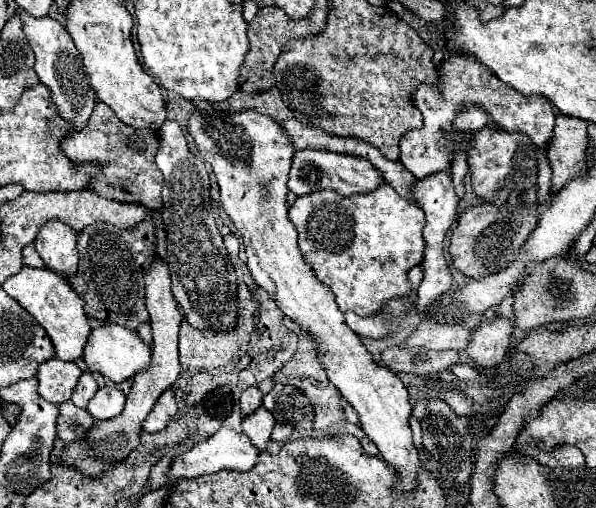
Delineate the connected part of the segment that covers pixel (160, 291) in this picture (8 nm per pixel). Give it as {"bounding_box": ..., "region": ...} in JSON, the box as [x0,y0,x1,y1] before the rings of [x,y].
{"bounding_box":[62,257,180,475],"region":[[[156,257],[150,265],[150,271],[144,273],[144,283],[146,283],[146,309],[150,313],[150,325],[154,331],[154,343],[152,343],[152,363],[150,369],[144,369],[142,373],[136,373],[132,389],[126,399],[124,411],[110,419],[110,421],[96,421],[94,429],[88,433],[88,437],[74,447],[66,447],[62,461],[66,465],[78,467],[86,475],[100,475],[106,471],[110,465],[122,461],[130,451],[134,451],[140,443],[140,433],[142,433],[142,421],[144,417],[152,411],[154,403],[158,397],[174,385],[174,381],[180,375],[180,363],[178,363],[178,331],[180,331],[180,309],[178,303],[172,295],[170,287],[170,273],[166,261]]]}

